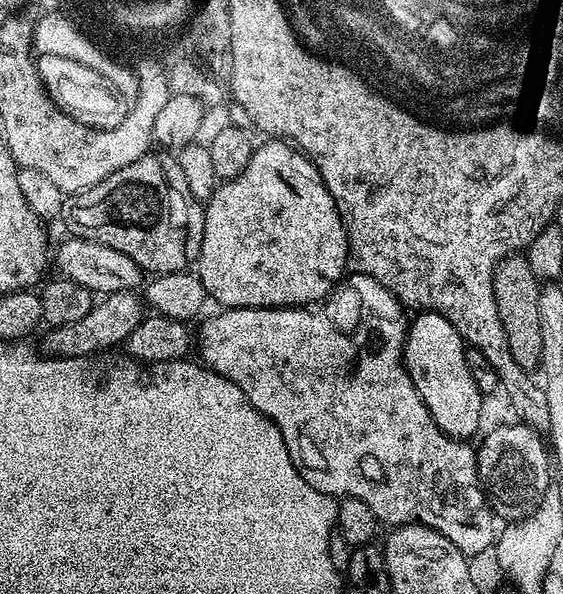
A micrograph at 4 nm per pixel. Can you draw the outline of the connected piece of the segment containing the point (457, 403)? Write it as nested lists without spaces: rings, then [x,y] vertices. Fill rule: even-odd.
[[[420,312],[415,317],[408,323],[408,335],[404,341],[404,366],[410,380],[414,380],[418,396],[422,396],[434,424],[438,424],[442,432],[452,438],[471,439],[471,434],[480,426],[486,398],[478,392],[470,368],[466,368],[466,343],[446,316]]]

